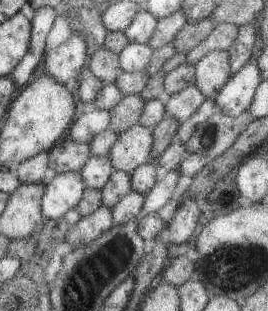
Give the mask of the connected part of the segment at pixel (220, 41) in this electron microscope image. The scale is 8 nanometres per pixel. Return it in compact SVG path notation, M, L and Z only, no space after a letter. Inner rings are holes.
M218 23L195 47L192 47L185 55L184 61L194 65L206 53L213 50L226 50L237 33L237 26L228 23Z

